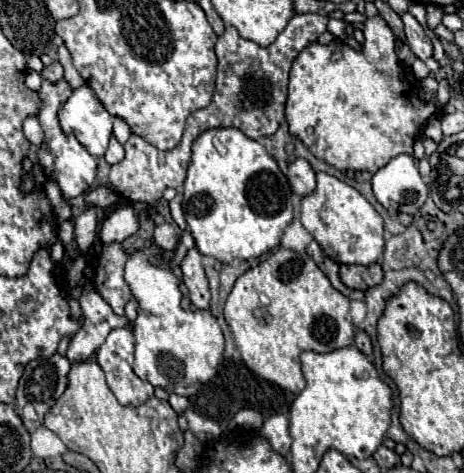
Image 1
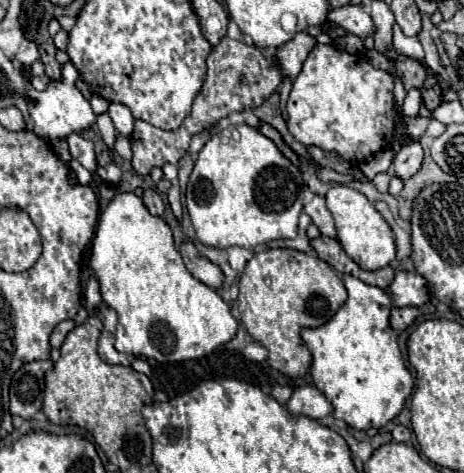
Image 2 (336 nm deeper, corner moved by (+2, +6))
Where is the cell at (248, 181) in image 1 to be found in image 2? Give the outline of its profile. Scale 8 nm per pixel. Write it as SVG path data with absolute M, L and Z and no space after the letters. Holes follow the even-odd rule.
M243 124L239 131L227 128L213 134L199 150L185 192L187 212L203 244L253 250L263 242L297 236L297 220L303 210L301 188L299 168L281 154L273 140L265 138L257 128Z

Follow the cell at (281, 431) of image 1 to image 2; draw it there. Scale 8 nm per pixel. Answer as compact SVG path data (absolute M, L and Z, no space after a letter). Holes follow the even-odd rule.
M317 386L297 388L291 396L291 400L287 402L287 408L295 416L305 414L305 416L315 418L315 420L321 420L333 412L331 402L325 398L325 394Z

